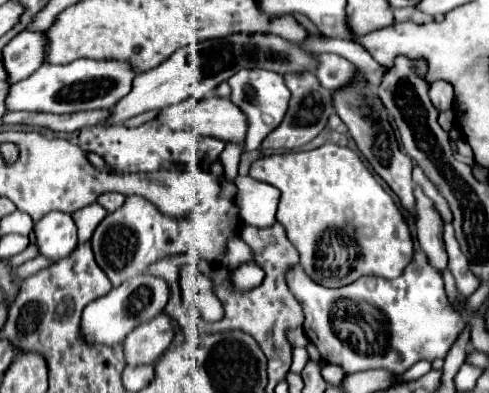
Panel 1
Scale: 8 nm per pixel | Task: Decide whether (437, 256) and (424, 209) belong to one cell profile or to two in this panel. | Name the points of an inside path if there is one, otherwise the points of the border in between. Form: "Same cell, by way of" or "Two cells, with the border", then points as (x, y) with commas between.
Same cell, by way of (426, 233)

